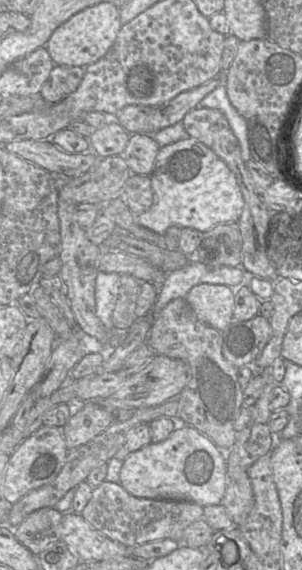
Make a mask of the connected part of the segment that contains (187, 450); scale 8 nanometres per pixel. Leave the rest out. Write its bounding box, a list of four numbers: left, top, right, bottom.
[120,425,226,507]

